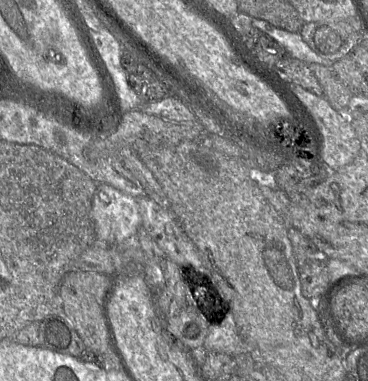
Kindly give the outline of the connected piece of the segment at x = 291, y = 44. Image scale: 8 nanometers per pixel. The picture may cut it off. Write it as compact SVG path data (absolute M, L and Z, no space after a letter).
M252 18L252 25L279 44L289 57L298 59L306 64L331 66L334 63L328 62L315 53L303 40L300 33L286 31L258 18Z

